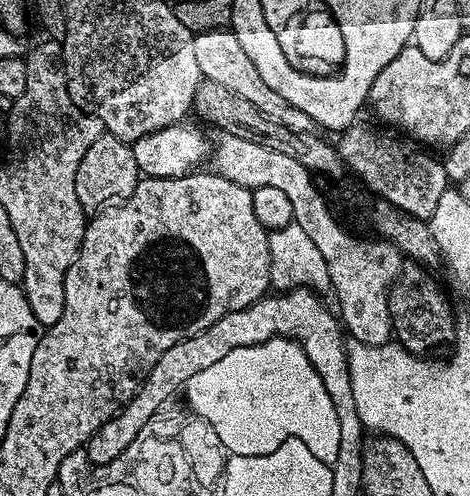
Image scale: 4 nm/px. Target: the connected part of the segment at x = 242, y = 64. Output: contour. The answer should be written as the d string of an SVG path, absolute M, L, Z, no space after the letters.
M219 28L199 32L194 35L193 41L195 42L195 58L204 79L217 82L224 89L231 90L231 94L236 94L239 98L244 98L246 102L251 102L251 106L255 106L255 110L259 110L259 114L271 118L271 122L279 122L279 126L287 126L287 130L314 133L318 131L318 124L311 118L307 118L307 114L303 114L303 110L291 106L291 102L287 98L272 92L267 86L267 82L263 82L263 78L259 78L259 70L255 66L255 62L251 62L251 58L247 58L243 46L239 46L239 38L235 38L232 30Z

